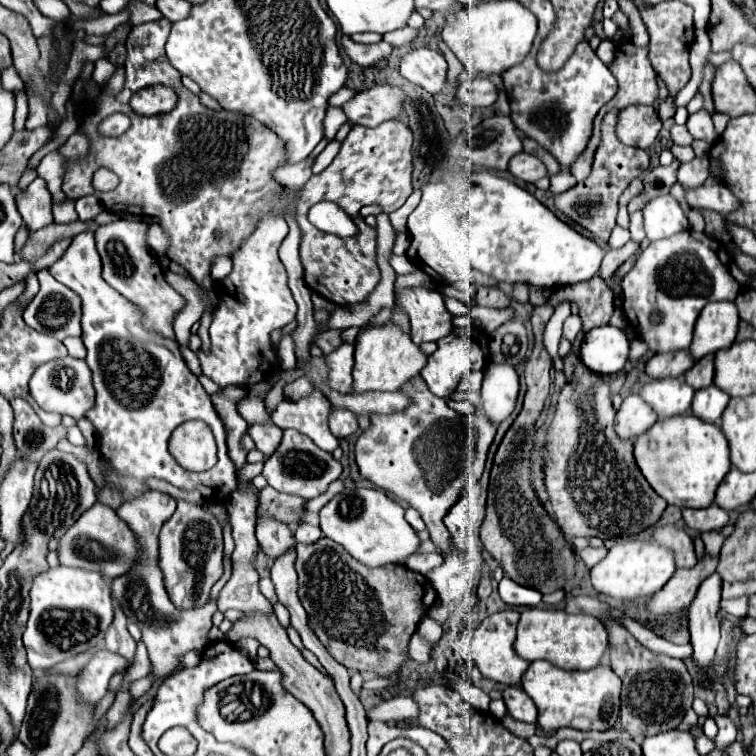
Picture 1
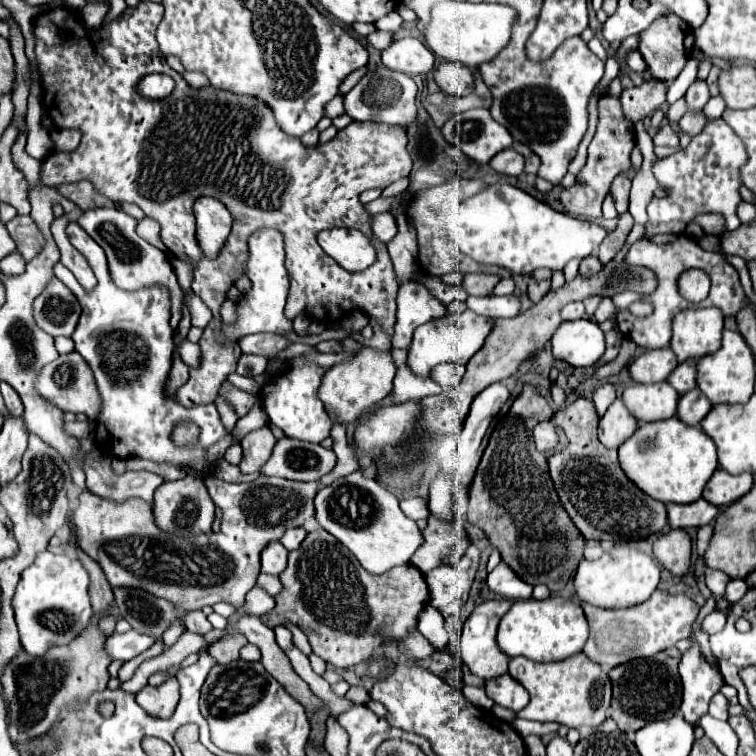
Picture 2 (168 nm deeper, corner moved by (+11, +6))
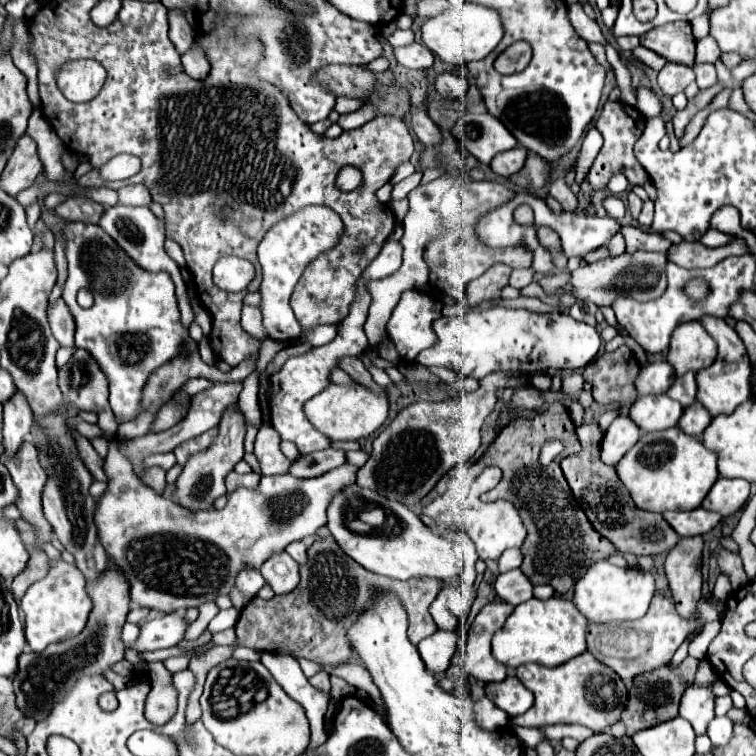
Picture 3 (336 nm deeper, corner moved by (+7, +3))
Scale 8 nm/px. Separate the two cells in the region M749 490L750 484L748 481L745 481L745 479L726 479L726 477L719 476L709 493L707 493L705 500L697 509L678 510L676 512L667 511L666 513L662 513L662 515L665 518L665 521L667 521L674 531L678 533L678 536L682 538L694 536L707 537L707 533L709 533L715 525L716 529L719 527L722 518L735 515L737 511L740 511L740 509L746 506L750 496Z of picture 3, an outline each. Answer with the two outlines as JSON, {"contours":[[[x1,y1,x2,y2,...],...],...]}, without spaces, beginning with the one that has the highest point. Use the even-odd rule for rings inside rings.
{"contours":[[[719,476,700,507,727,518,746,506,749,490,750,484,745,479]],[[700,506,692,510,667,511,662,513,662,515,665,521,678,533,678,536,682,538,694,536,707,537,707,533,715,525,717,529,722,521,721,514,713,513]]]}

